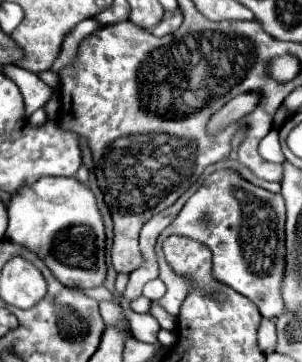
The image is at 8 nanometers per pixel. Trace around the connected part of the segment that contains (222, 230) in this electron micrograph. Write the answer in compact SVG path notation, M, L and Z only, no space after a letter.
M215 171L205 179L201 189L185 203L177 219L159 235L155 251L159 259L159 279L167 285L167 293L157 301L167 313L177 315L183 299L191 291L187 275L173 273L165 261L161 243L169 235L185 235L207 243L213 251L213 275L251 299L263 317L275 319L285 313L281 297L281 281L285 275L285 203L281 195L259 189L233 171Z

